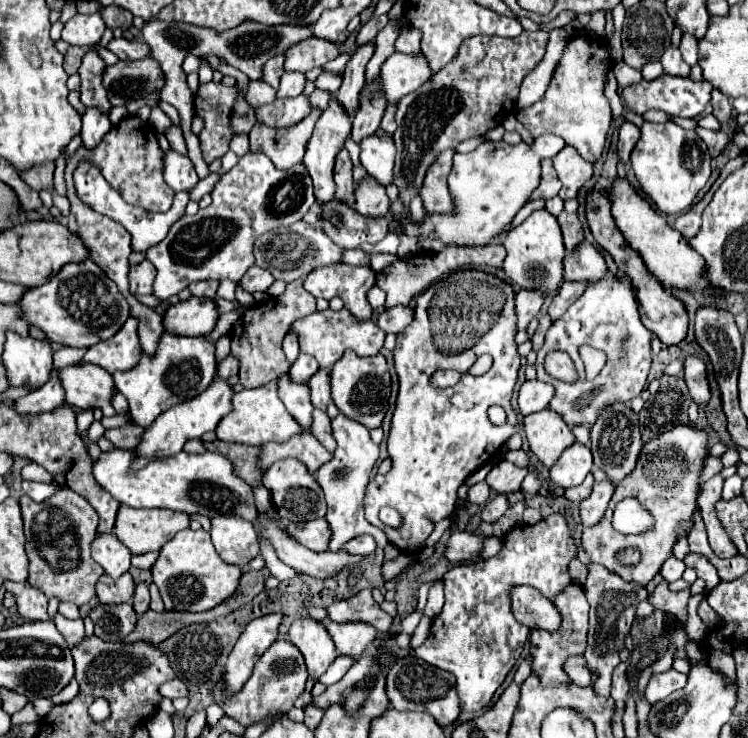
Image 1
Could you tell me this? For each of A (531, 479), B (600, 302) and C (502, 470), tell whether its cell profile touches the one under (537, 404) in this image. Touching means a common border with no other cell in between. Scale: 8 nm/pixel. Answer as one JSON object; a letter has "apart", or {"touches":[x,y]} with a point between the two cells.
{"A":"apart","B":{"touches":[552,385]},"C":"apart"}

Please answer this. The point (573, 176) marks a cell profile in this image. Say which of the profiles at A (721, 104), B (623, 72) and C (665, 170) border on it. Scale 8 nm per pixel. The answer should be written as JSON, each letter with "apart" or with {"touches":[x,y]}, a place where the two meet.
{"A":"apart","B":"apart","C":"apart"}

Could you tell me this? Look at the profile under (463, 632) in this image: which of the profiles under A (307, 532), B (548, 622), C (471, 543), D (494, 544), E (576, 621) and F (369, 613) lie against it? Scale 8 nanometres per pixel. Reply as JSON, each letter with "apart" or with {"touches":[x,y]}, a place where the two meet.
{"A":"apart","B":{"touches":[511,602]},"C":{"touches":[467,561]},"D":{"touches":[496,552]},"E":{"touches":[562,591]},"F":"apart"}

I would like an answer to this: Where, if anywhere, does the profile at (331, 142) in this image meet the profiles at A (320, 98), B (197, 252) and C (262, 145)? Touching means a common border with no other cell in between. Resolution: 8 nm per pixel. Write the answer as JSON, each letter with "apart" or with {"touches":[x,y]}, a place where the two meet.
{"A":{"touches":[327,103]},"B":{"touches":[311,180]},"C":{"touches":[310,135]}}

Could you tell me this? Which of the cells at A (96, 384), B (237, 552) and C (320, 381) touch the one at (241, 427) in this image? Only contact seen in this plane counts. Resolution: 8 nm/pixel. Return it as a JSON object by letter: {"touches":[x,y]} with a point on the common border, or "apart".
{"A":"apart","B":"apart","C":"apart"}

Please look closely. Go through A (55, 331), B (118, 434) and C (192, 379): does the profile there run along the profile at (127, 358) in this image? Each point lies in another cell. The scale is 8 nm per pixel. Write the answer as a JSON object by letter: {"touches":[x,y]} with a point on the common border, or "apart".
{"A":{"touches":[112,336]},"B":"apart","C":{"touches":[129,369]}}

